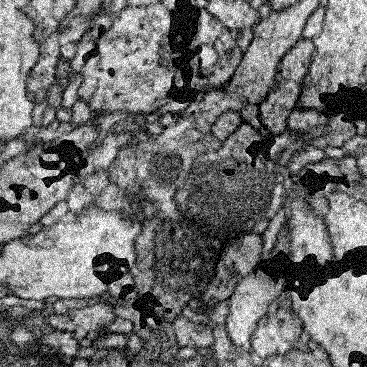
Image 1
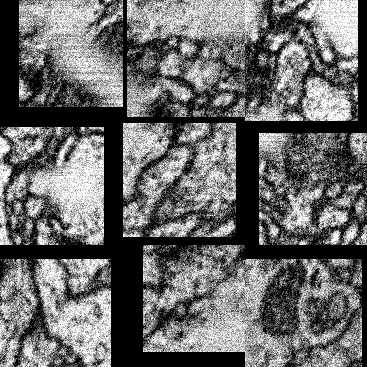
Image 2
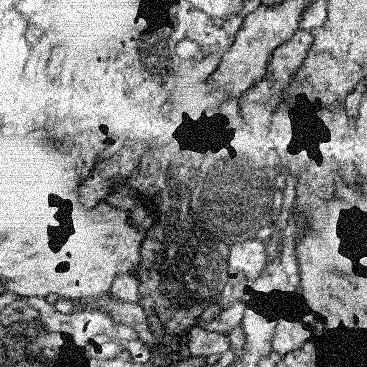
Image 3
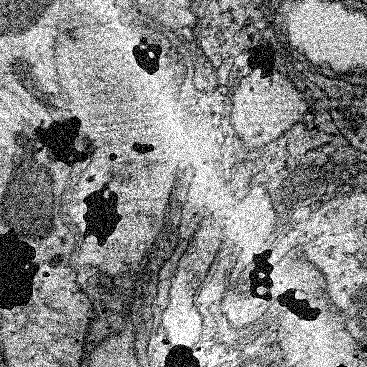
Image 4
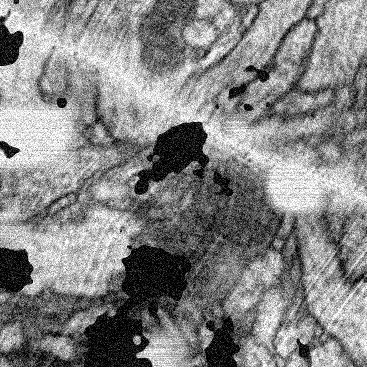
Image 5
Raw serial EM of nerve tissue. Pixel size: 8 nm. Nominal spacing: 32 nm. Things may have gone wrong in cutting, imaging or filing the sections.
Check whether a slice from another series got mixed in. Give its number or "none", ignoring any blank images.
4

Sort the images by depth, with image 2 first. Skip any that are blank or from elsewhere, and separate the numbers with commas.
2, 3, 1, 5

